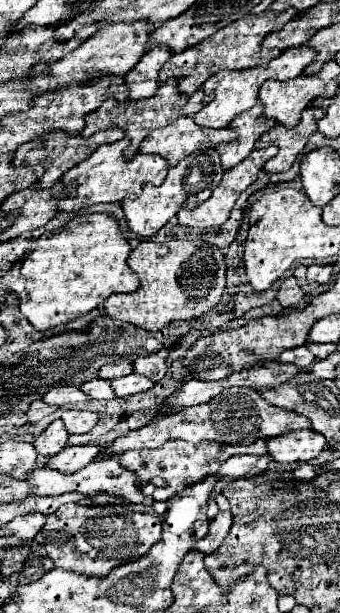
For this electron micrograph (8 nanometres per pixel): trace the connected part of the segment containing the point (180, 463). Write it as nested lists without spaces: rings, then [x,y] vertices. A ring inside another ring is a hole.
[[[172,440],[172,442],[166,442],[164,446],[160,446],[156,450],[150,450],[150,448],[144,448],[144,450],[128,450],[128,452],[124,452],[120,456],[120,462],[122,462],[122,466],[130,468],[138,476],[138,482],[140,484],[152,480],[154,476],[164,478],[166,480],[166,486],[164,489],[156,489],[153,498],[156,501],[168,501],[178,492],[182,492],[184,488],[188,488],[190,484],[196,484],[198,480],[204,480],[204,476],[208,476],[210,472],[218,472],[220,464],[224,464],[234,454],[258,454],[258,456],[268,454],[266,440],[256,440],[250,446],[218,446],[214,442],[190,444],[190,442]]]

